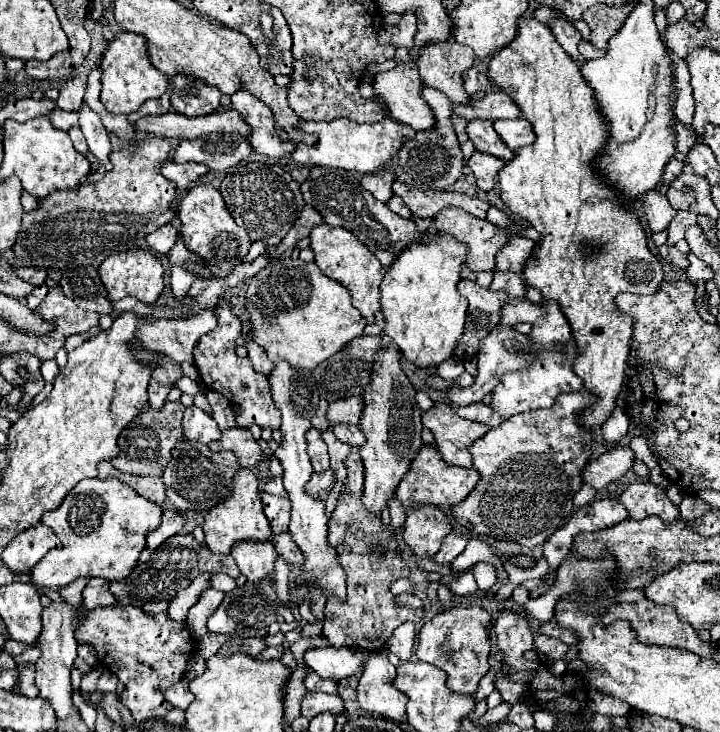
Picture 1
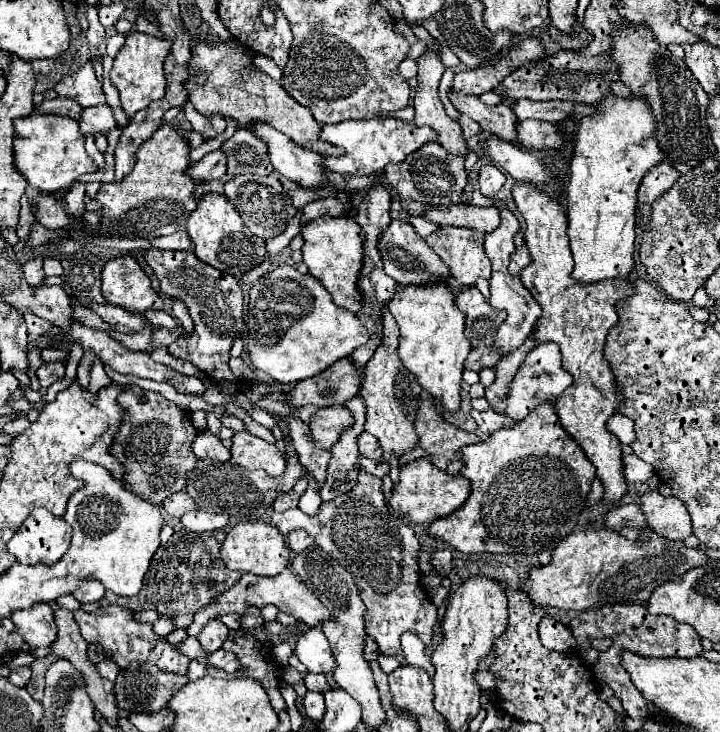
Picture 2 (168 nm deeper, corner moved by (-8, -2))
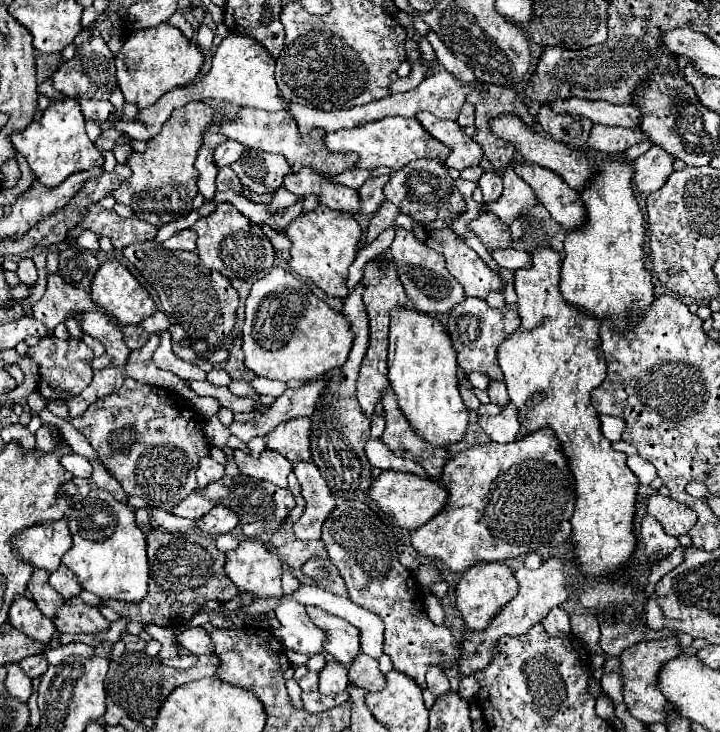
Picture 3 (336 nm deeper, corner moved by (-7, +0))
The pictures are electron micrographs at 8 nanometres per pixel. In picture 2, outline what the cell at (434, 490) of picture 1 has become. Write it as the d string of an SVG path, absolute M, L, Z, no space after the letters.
M422 457L400 469L400 483L392 491L390 505L414 523L432 523L462 507L468 495L470 495L470 479L462 475L446 475L442 469L434 467L430 459Z

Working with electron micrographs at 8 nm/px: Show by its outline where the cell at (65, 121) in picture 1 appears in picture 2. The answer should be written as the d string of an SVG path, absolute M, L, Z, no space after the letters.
M106 103L82 109L82 119L78 123L80 123L82 135L88 135L88 133L106 133L106 131L110 131L116 125L112 109Z

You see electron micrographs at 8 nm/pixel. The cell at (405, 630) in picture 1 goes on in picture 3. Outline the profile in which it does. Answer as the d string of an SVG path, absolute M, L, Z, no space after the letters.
M431 667L427 673L427 689L423 691L427 709L431 709L431 705L435 705L435 701L441 699L441 695L445 695L447 691L449 691L449 681L445 673L439 671L439 667Z

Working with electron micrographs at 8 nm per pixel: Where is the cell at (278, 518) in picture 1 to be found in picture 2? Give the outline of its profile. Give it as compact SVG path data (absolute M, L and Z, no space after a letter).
M362 469L358 473L356 487L338 499L322 503L322 513L316 517L306 517L300 509L288 509L273 512L271 523L278 527L282 535L288 535L294 529L304 529L316 539L318 547L322 547L332 559L354 575L360 599L368 609L366 637L376 641L380 653L404 657L400 649L400 635L404 631L416 631L426 645L430 643L432 629L438 621L438 609L420 585L420 543L410 525L402 523L394 515L388 515L380 477Z

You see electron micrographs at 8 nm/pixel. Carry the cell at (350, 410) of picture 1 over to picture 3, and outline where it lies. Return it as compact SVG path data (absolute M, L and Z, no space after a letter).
M291 419L277 425L265 437L265 445L271 451L281 453L291 463L309 461L309 419Z

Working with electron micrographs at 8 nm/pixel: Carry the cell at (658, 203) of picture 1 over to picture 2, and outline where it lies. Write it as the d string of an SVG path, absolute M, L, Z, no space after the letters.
M662 161L642 179L642 187L638 189L638 201L648 205L656 203L662 197L662 193L666 193L676 183L678 177L680 173L668 161Z

